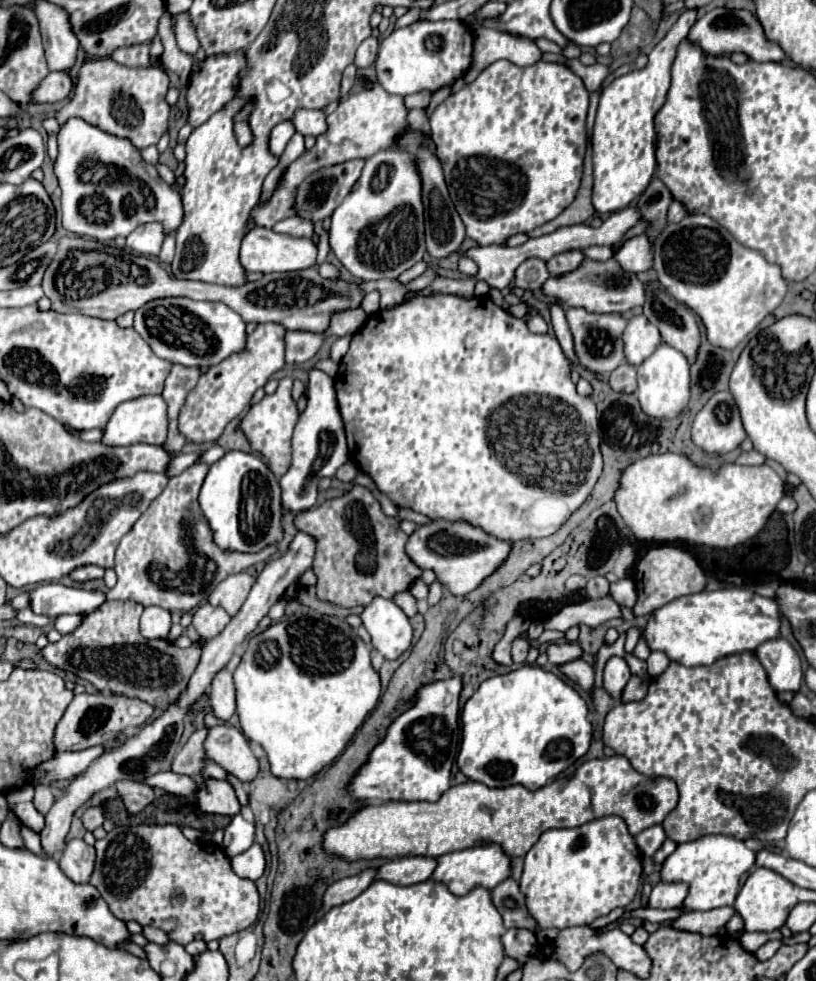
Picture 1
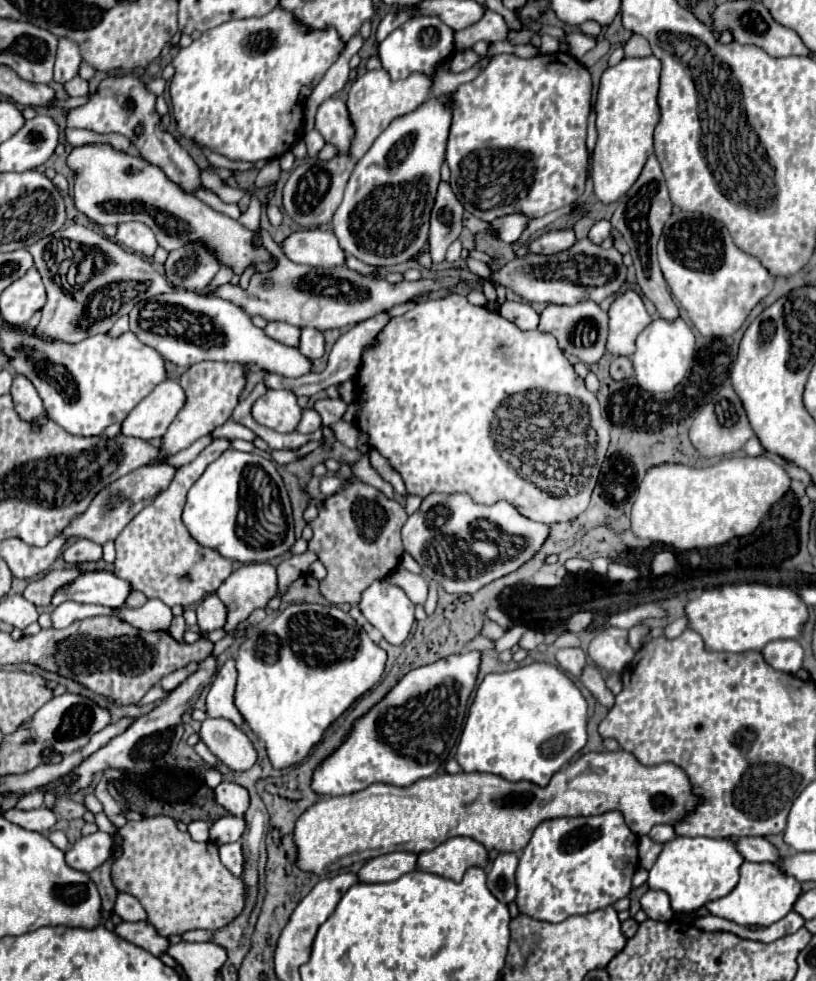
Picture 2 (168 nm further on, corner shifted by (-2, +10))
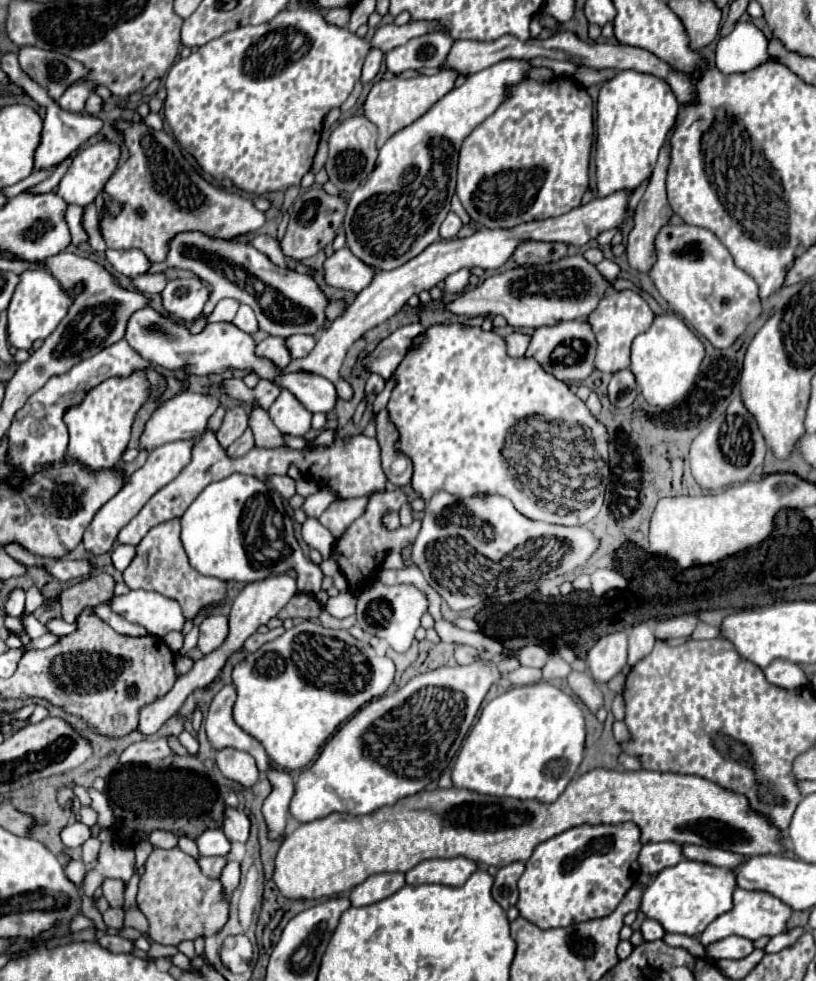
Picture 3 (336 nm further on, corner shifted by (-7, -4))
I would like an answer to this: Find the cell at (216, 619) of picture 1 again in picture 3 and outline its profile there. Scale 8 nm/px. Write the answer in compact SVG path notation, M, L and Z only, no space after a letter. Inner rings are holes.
M210 615L200 623L200 639L198 639L198 649L208 655L224 643L228 637L228 619L224 615Z

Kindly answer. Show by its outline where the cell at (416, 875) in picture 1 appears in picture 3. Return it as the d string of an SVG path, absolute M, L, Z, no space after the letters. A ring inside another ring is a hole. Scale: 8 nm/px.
M404 873L370 875L364 883L360 883L358 887L352 889L350 903L352 903L352 907L366 907L366 905L372 905L372 903L378 903L378 901L390 897L404 885L406 885Z

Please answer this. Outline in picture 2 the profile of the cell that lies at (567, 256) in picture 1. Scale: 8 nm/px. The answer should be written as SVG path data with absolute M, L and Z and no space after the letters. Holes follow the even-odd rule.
M553 229L553 231L543 233L535 241L531 241L529 249L531 249L531 253L539 253L539 255L555 255L555 253L571 249L571 245L575 245L575 241L577 241L577 237L575 237L573 229Z

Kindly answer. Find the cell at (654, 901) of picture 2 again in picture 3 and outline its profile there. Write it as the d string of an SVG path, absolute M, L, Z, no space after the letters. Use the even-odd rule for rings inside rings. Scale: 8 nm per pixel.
M646 919L646 921L642 923L640 933L642 933L644 941L658 941L658 939L664 937L664 929L660 927L660 923L656 923L656 921L652 921L652 919Z

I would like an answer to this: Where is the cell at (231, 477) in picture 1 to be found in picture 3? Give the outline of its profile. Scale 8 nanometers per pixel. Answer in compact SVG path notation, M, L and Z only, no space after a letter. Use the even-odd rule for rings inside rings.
M234 473L210 483L180 517L180 525L180 539L190 565L202 575L220 581L252 583L270 575L296 571L302 593L314 595L320 591L324 573L302 555L290 519L284 515L282 497L256 477Z

